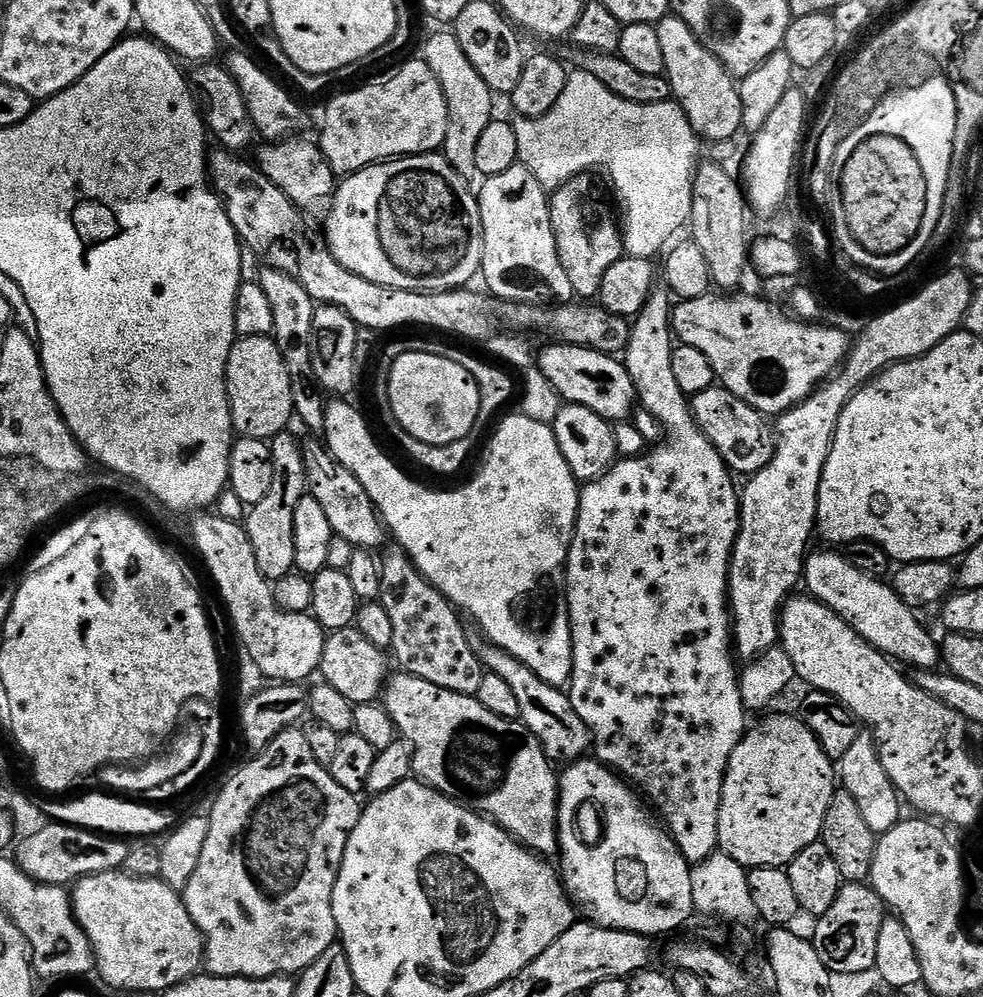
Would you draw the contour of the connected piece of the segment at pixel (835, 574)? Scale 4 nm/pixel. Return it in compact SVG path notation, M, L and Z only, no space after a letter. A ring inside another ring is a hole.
M836 550L824 551L828 552L813 551L804 561L802 580L805 585L808 583L807 591L834 610L834 614L846 621L867 644L893 661L901 665L913 664L916 670L935 669L941 663L942 648L916 617L919 616L917 609L906 605L891 583L878 576L862 574L858 566L850 563L847 555L840 553L839 556Z

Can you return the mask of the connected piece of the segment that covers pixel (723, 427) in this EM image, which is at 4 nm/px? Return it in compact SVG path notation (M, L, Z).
M719 386L702 390L691 397L690 407L694 422L716 447L733 473L744 472L745 477L750 477L772 461L772 456L776 453L776 441L769 421L758 410L742 402L742 398L730 394L730 390Z

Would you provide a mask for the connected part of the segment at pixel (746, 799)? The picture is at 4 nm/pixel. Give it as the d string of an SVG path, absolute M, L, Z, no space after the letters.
M765 715L763 717L765 720L761 724L756 724L753 728L751 725L745 731L743 738L741 738L734 750L734 754L728 760L728 768L724 772L722 798L718 806L719 851L725 852L730 858L734 858L734 862L741 864L745 870L751 870L753 868L784 868L799 852L806 850L806 846L817 843L820 840L820 831L826 818L826 806L830 806L832 793L837 791L838 788L838 776L834 771L834 762L822 750L818 738L814 738L814 734L804 725L804 721L800 719L799 715L767 716Z

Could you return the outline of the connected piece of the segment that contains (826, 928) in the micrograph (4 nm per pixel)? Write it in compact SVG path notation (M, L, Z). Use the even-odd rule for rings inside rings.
M864 882L845 883L838 898L834 898L834 906L830 906L826 914L818 917L817 930L811 939L814 950L818 950L818 958L822 958L822 962L831 972L859 974L875 968L878 930L882 930L884 919L884 902L873 888Z

